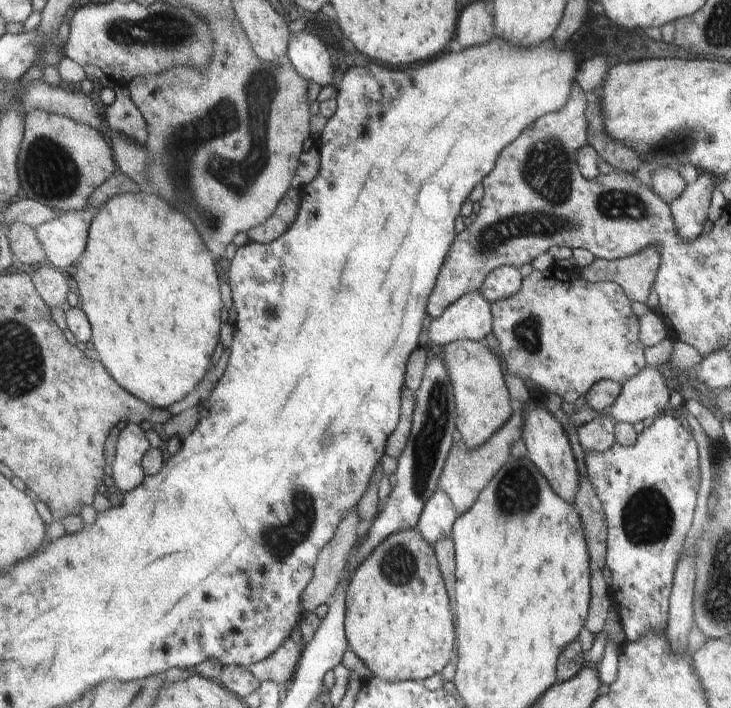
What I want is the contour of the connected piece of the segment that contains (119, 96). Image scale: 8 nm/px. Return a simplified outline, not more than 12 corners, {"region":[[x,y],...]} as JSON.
{"region":[[112,83],[116,100],[106,108],[113,131],[144,147],[149,124],[126,83]]}

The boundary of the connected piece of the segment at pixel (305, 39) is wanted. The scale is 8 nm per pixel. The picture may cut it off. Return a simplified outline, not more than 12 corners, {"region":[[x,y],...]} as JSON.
{"region":[[293,25],[288,57],[298,73],[322,87],[335,68],[323,42]]}

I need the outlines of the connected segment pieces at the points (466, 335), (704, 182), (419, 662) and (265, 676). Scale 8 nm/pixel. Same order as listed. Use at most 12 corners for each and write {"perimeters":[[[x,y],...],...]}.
{"perimeters":[[[468,293],[428,328],[443,348],[483,341],[494,327],[493,304]],[[711,177],[695,181],[670,202],[676,233],[693,240],[703,230]],[[417,528],[346,596],[351,650],[386,681],[443,672],[453,600]],[[289,637],[249,668],[261,682],[290,685],[302,651]]]}

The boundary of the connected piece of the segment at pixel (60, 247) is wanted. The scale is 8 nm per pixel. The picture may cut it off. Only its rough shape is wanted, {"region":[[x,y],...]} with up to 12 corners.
{"region":[[97,208],[63,213],[36,228],[48,263],[79,264]]}

